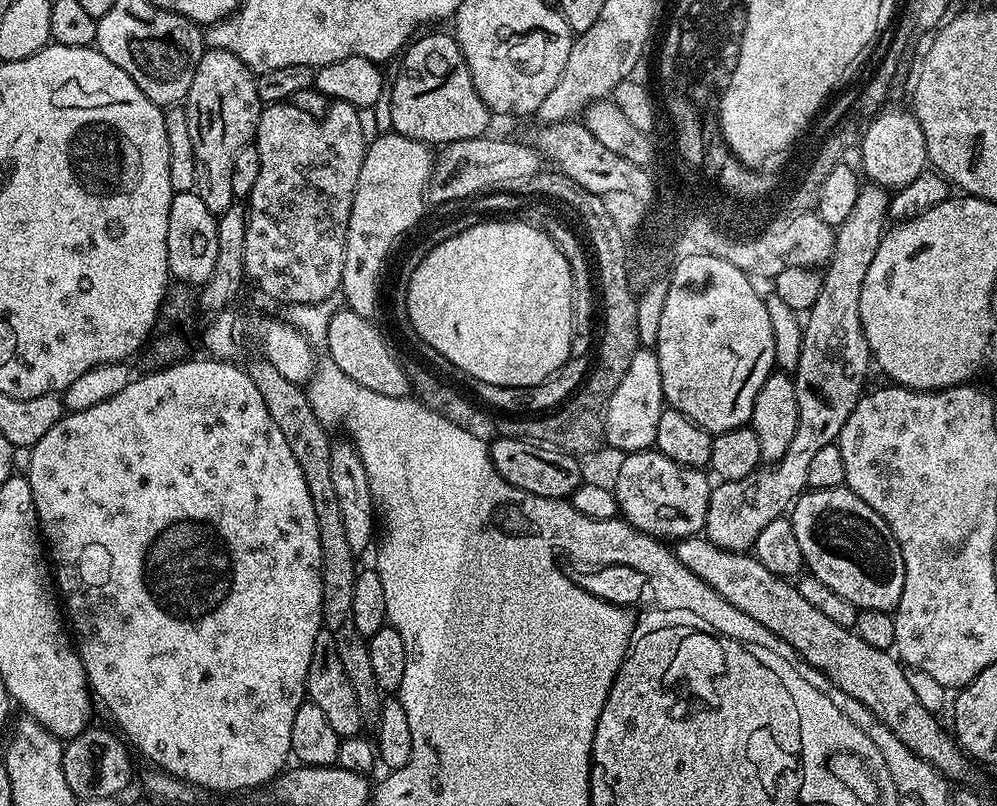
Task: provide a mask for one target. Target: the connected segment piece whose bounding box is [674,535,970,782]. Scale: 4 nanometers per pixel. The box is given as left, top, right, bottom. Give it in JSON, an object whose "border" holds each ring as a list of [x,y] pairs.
{"border":[[[703,535],[675,541],[674,551],[678,562],[722,594],[722,598],[726,598],[734,610],[742,610],[742,614],[750,614],[754,622],[762,622],[766,630],[782,638],[782,642],[786,642],[795,655],[800,655],[808,663],[809,669],[824,673],[833,689],[850,694],[850,698],[862,702],[862,706],[873,712],[915,756],[930,762],[949,781],[955,782],[967,774],[969,757],[920,701],[919,694],[908,681],[909,673],[891,651],[883,652],[870,641],[863,640],[858,633],[852,632],[856,630],[851,627],[830,621],[825,614],[806,602],[795,583],[783,576],[770,574],[770,570],[766,570],[755,555],[719,548]]]}

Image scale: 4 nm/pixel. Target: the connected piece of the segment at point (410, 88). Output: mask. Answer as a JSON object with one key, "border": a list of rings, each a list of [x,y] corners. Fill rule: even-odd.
{"border":[[[432,32],[429,36],[423,36],[413,39],[407,45],[406,51],[399,61],[399,63],[401,62],[400,73],[397,74],[396,81],[393,84],[391,81],[390,84],[392,105],[387,105],[386,111],[392,119],[392,131],[411,140],[421,140],[429,146],[443,146],[450,142],[485,135],[489,131],[490,113],[482,102],[482,98],[478,98],[478,94],[474,90],[470,70],[466,66],[462,50],[456,44],[455,35],[448,33],[447,36],[444,32]]]}

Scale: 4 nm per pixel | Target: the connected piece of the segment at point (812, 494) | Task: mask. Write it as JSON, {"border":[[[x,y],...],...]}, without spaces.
{"border":[[[847,486],[838,488],[813,488],[801,492],[790,508],[790,519],[794,526],[794,535],[798,538],[798,546],[802,546],[802,554],[804,555],[804,563],[807,571],[811,575],[819,579],[825,586],[829,587],[834,593],[840,595],[844,599],[848,599],[857,610],[869,608],[872,612],[888,612],[891,613],[895,609],[896,604],[902,598],[902,590],[904,589],[904,559],[902,558],[902,550],[898,546],[898,542],[894,538],[894,534],[890,530],[890,526],[886,526],[886,522],[876,513],[870,506],[866,506],[866,502],[862,502],[862,498],[858,498],[858,494],[854,494],[852,489]]]}

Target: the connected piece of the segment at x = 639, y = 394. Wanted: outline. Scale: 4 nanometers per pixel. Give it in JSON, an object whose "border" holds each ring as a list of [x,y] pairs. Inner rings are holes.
{"border":[[[642,346],[630,358],[630,367],[622,374],[618,390],[610,394],[610,402],[604,409],[604,438],[607,447],[617,448],[620,454],[649,451],[656,443],[658,418],[666,405],[662,394],[662,369],[651,347]]]}

